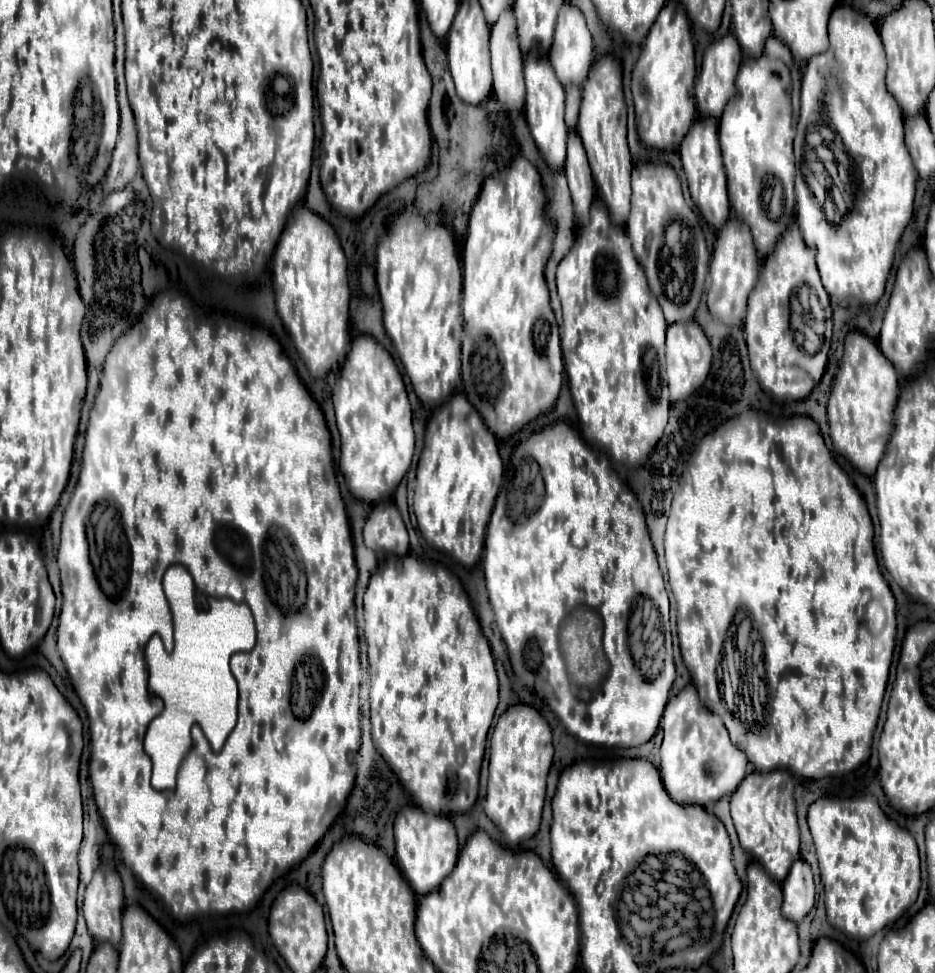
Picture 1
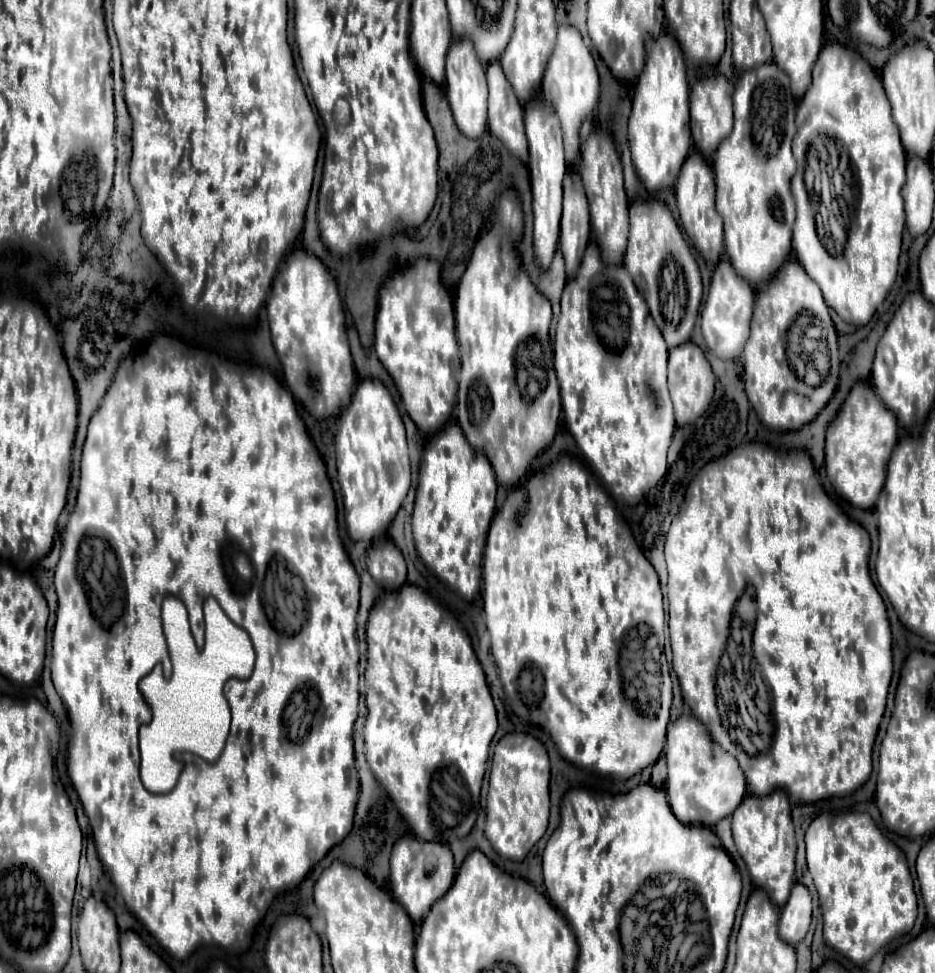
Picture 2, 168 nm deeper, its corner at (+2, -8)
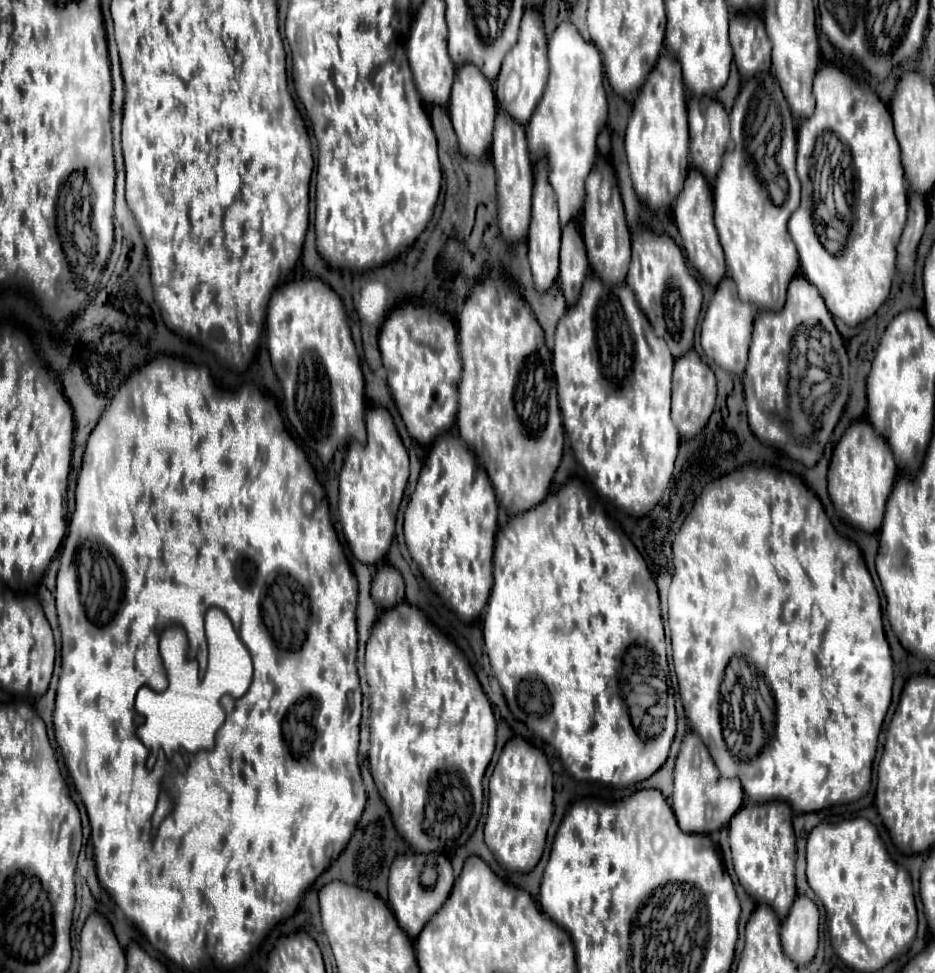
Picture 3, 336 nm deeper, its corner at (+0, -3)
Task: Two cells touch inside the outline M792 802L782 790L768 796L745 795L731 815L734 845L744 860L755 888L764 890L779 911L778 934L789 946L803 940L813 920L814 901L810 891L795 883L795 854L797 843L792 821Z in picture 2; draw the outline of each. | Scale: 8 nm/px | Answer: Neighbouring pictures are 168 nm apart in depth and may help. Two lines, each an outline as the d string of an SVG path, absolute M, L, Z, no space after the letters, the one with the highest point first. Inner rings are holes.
M782 790L768 796L745 795L731 815L731 833L734 845L744 860L755 888L764 890L777 909L788 902L795 885L795 854L797 843L792 821L792 802Z
M795 883L788 902L779 909L778 934L789 946L795 947L803 940L813 920L814 901L810 891Z

